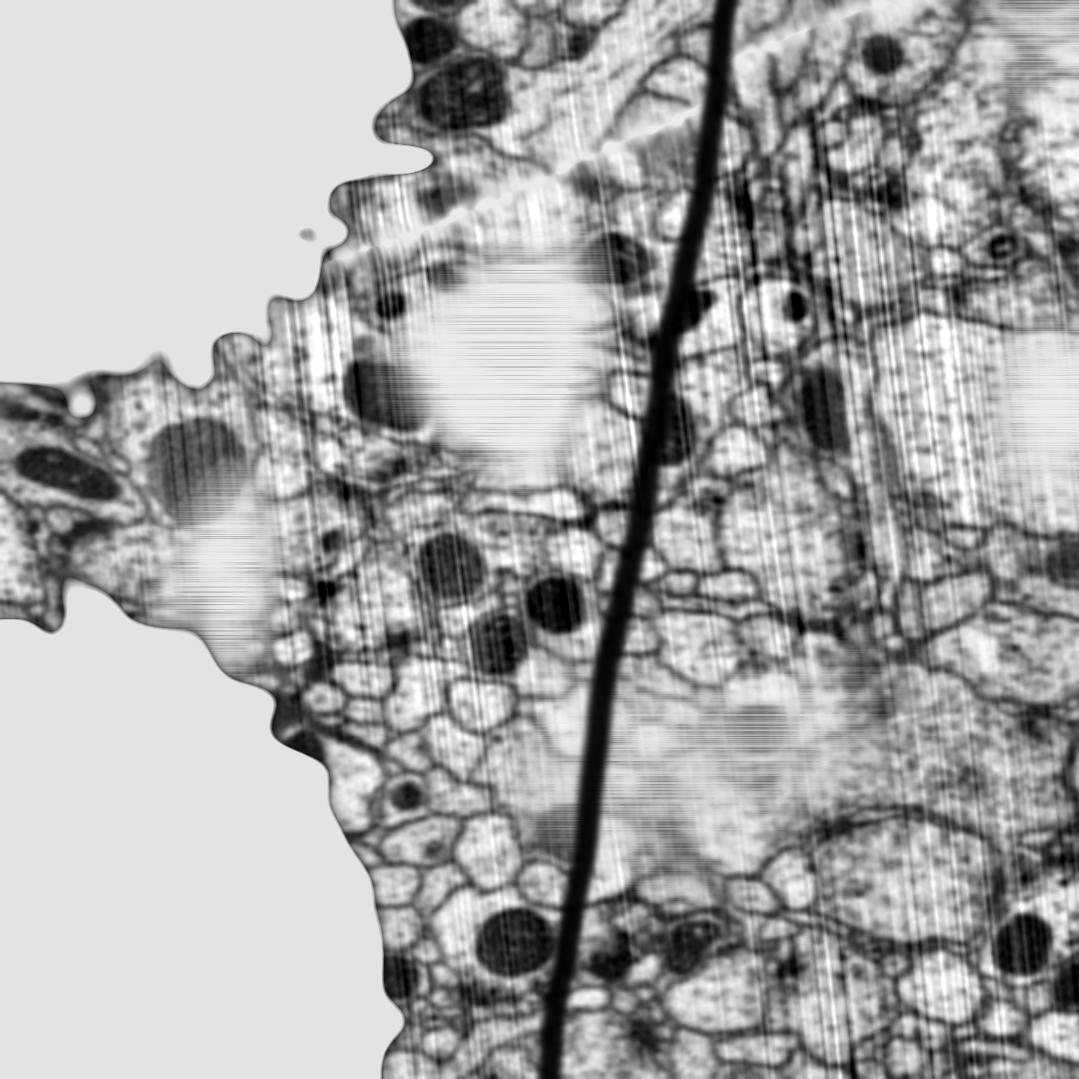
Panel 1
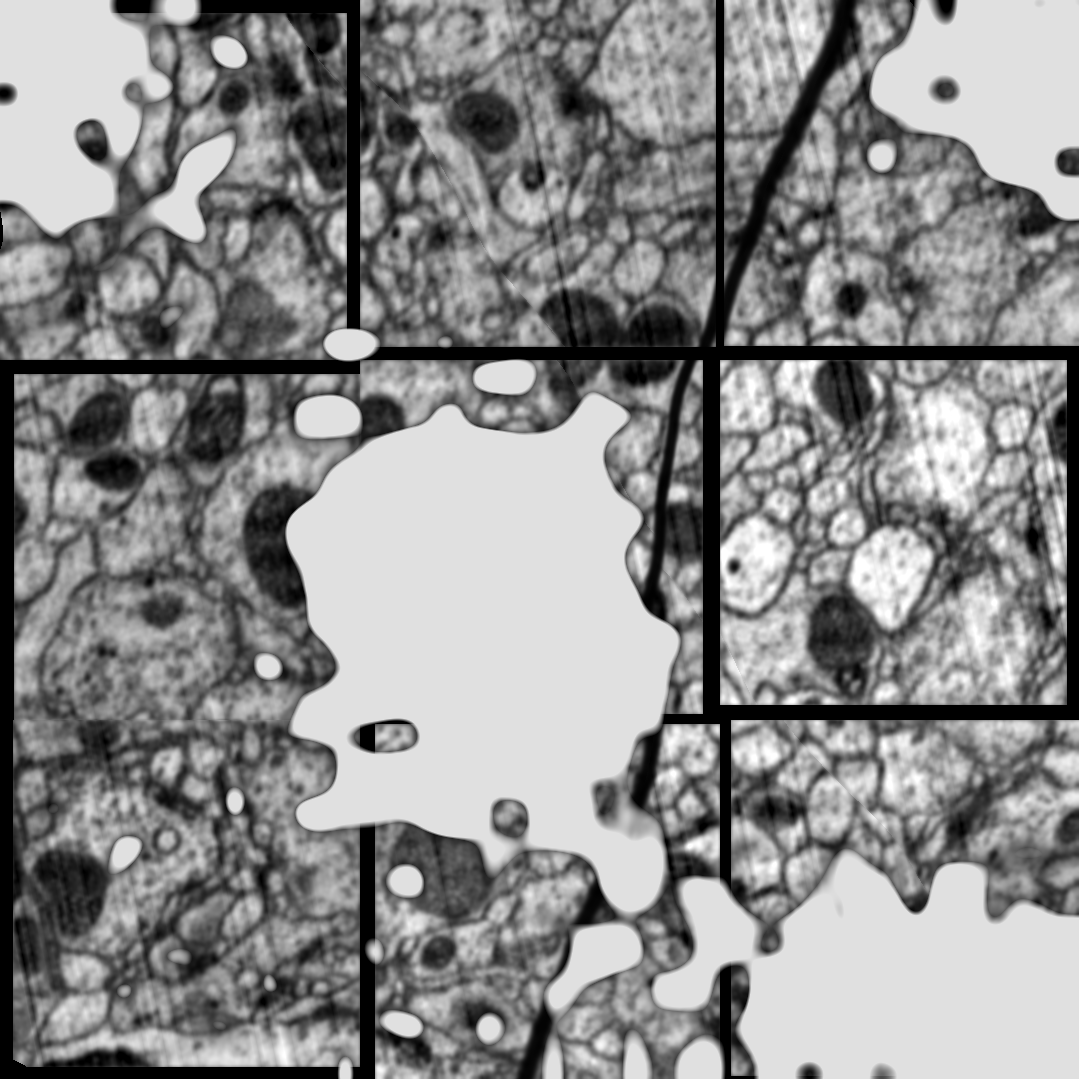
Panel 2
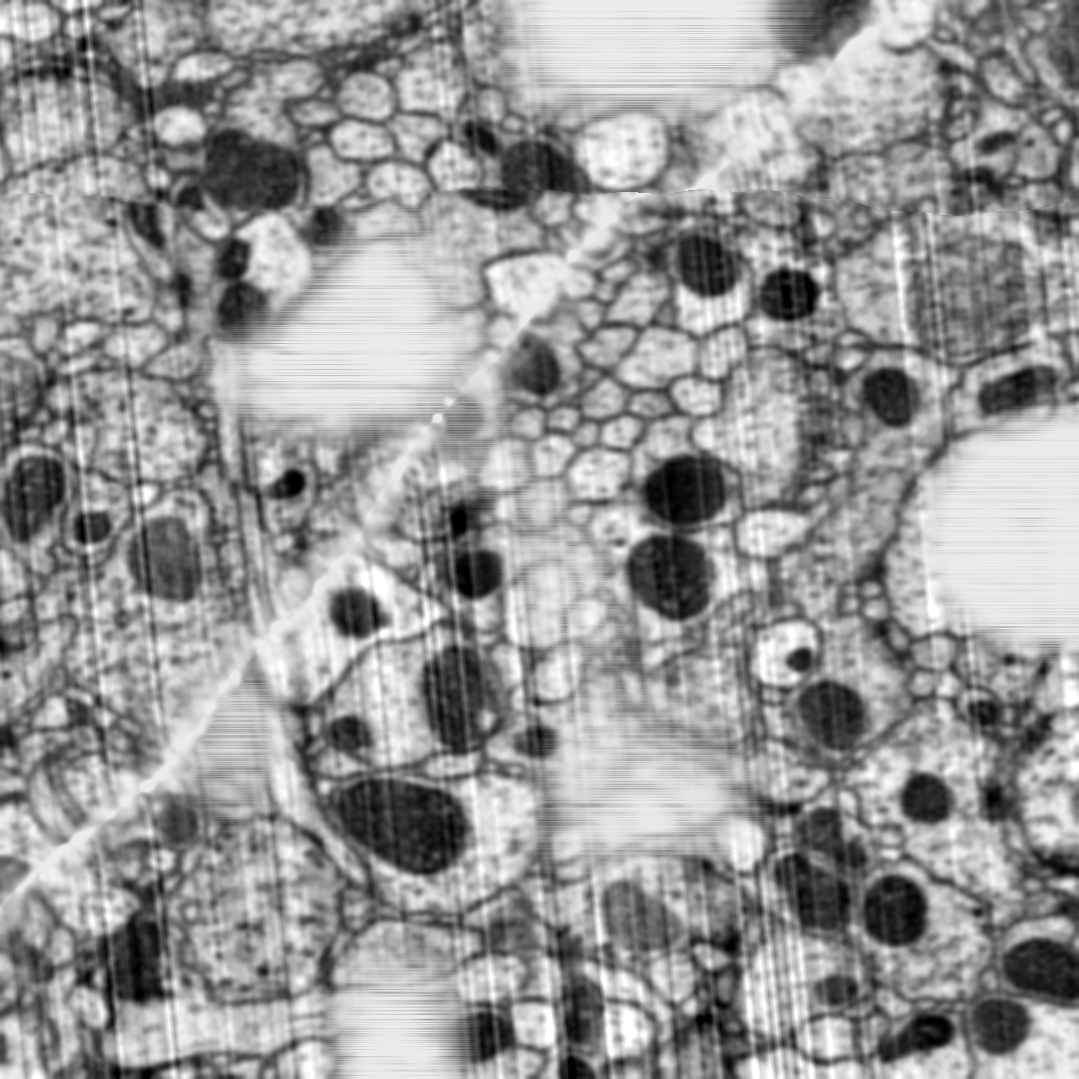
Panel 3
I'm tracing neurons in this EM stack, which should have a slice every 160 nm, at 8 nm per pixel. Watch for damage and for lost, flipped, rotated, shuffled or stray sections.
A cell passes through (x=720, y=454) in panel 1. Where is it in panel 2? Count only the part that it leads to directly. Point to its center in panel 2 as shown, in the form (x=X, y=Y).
(x=639, y=264)

